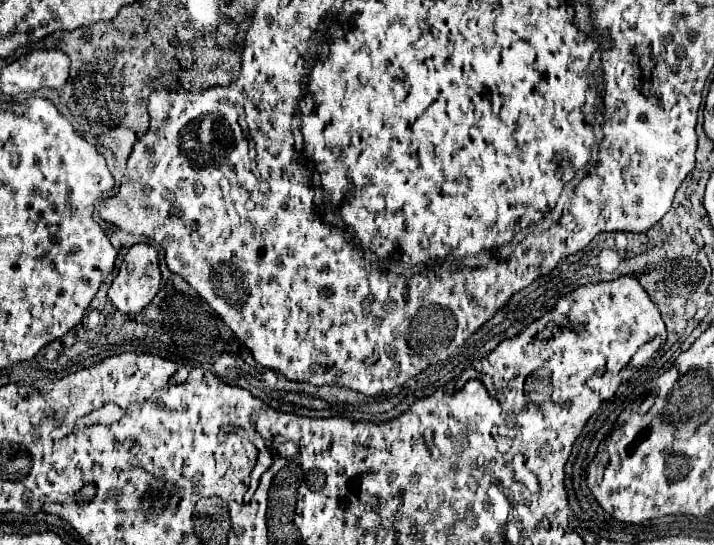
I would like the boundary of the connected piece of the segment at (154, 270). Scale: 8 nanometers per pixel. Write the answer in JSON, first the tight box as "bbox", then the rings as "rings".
{"bbox":[108,244,162,312],"rings":[[[134,244],[114,278],[108,298],[120,312],[140,312],[156,296],[162,284],[158,250],[150,244]]]}

